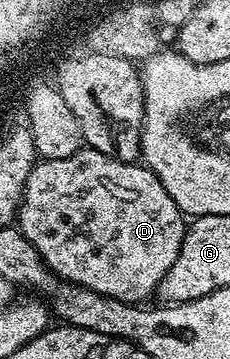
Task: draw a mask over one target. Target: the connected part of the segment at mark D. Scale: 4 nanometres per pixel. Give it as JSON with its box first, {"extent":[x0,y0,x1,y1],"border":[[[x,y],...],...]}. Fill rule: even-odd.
{"extent":[19,146,187,302],"border":[[[85,146],[82,147],[80,152],[71,154],[71,158],[41,160],[34,163],[31,174],[25,183],[25,193],[21,195],[19,227],[21,234],[27,237],[31,242],[31,246],[35,246],[35,250],[41,255],[41,260],[44,262],[45,267],[54,276],[62,280],[68,280],[71,284],[77,284],[80,288],[89,288],[92,292],[98,292],[104,296],[113,296],[116,300],[141,302],[144,301],[141,299],[148,292],[152,293],[156,289],[162,277],[165,276],[169,267],[172,266],[181,249],[181,239],[185,237],[187,224],[183,219],[181,209],[177,207],[177,203],[171,198],[171,194],[167,194],[167,190],[157,181],[156,176],[148,168],[140,163],[125,164],[121,160],[117,160],[113,154],[97,152],[96,149]]]}

